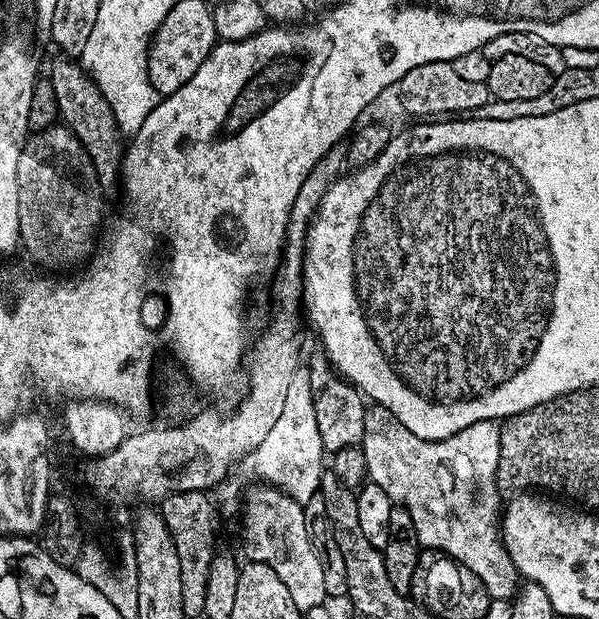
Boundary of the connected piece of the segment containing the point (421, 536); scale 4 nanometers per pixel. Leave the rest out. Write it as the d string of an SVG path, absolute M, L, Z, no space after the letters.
M374 406L365 412L365 428L359 451L365 454L368 482L379 485L379 489L383 489L394 504L405 507L407 513L411 513L418 544L422 548L450 555L462 567L471 569L471 573L483 581L483 589L487 589L490 600L509 601L518 590L519 576L501 537L499 520L503 515L503 495L497 485L500 436L500 426L488 419L475 421L475 425L446 439L427 441L423 437L415 437L415 433L411 433L411 429L407 429L407 425L403 425L387 409Z

